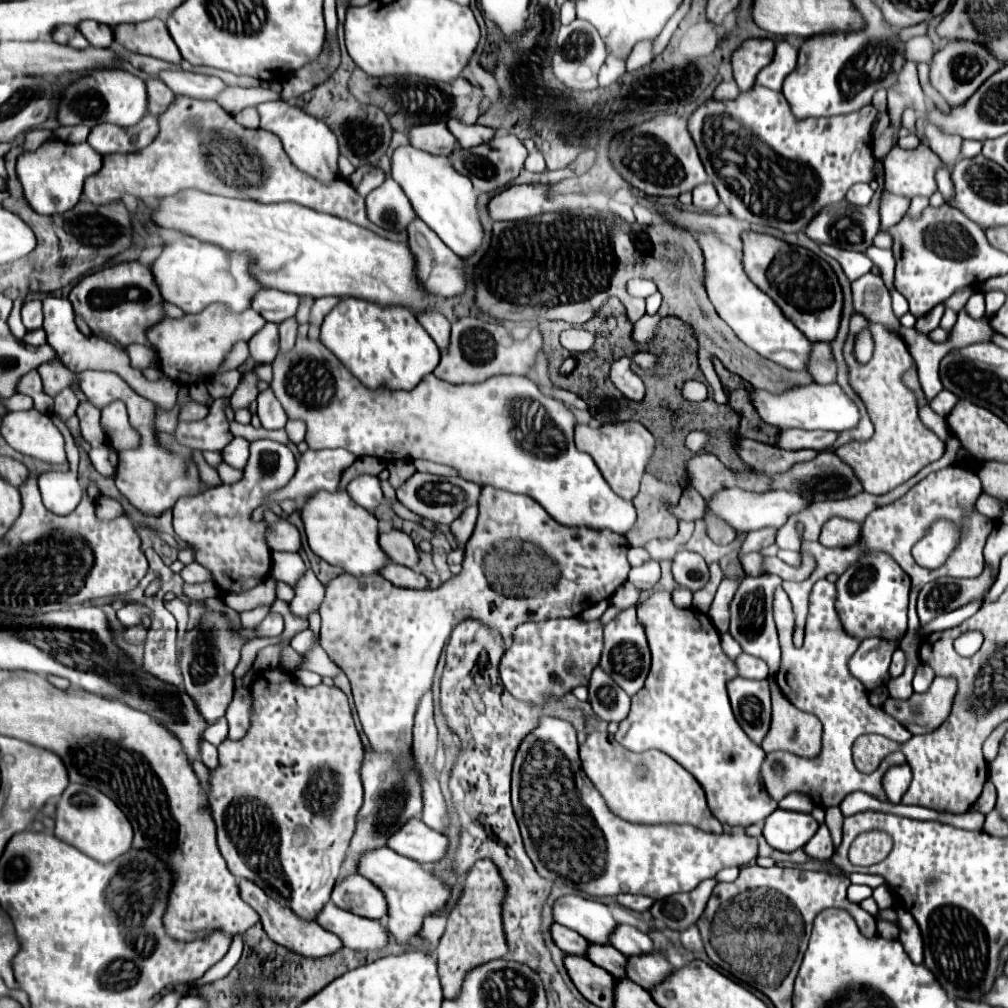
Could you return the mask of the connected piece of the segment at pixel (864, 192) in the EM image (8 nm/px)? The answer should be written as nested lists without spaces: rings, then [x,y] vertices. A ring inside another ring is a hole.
[[[858,183],[856,187],[852,187],[852,189],[848,191],[846,201],[848,201],[850,205],[856,205],[856,207],[866,207],[866,205],[872,201],[872,195],[874,195],[874,191],[870,189],[870,185]]]

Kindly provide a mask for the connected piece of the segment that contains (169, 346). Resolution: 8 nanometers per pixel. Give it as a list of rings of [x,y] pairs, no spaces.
[[[206,307],[198,315],[186,315],[182,319],[164,319],[164,323],[158,323],[156,327],[152,327],[152,331],[148,331],[148,339],[156,343],[160,371],[176,383],[192,385],[198,383],[202,377],[212,375],[236,341],[248,341],[264,325],[266,321],[252,309],[240,315],[228,315],[224,307]]]

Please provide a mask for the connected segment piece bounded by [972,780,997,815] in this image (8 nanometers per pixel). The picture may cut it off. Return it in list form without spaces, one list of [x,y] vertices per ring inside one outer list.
[[[987,780],[980,795],[980,799],[978,799],[978,803],[972,807],[972,811],[982,811],[982,813],[986,815],[986,813],[990,813],[990,811],[992,811],[992,807],[994,807],[996,799],[996,788],[992,784],[992,781]]]

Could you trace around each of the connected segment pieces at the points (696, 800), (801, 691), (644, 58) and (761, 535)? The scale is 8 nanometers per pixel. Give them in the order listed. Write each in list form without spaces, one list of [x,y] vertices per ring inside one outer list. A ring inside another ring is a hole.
[[[592,731],[580,747],[584,773],[602,793],[608,807],[630,823],[690,823],[702,831],[720,833],[722,823],[710,813],[700,783],[672,757],[658,749],[632,753],[608,731]]]
[[[820,579],[810,593],[810,613],[806,619],[804,645],[796,649],[792,645],[792,637],[788,637],[788,595],[784,593],[782,587],[780,591],[776,591],[774,619],[776,619],[780,647],[782,647],[782,665],[780,671],[776,673],[776,683],[792,705],[796,705],[800,711],[816,715],[824,725],[822,755],[818,755],[816,759],[788,757],[788,753],[782,751],[766,755],[762,777],[766,789],[776,801],[780,801],[792,791],[808,795],[814,801],[814,805],[824,809],[840,805],[840,801],[854,791],[864,791],[880,801],[888,801],[882,789],[882,777],[886,775],[888,767],[906,763],[904,755],[888,755],[884,759],[884,767],[876,769],[876,773],[872,775],[864,775],[856,769],[852,761],[852,743],[860,735],[876,733],[894,739],[898,743],[904,743],[912,737],[912,733],[904,729],[894,717],[890,717],[882,707],[874,707],[868,701],[868,693],[864,685],[850,675],[848,661],[854,655],[854,651],[860,647],[862,639],[856,639],[854,635],[844,631],[834,603],[836,603],[836,585],[830,583],[828,579]],[[774,765],[782,765],[782,771],[776,771]]]
[[[638,43],[632,49],[632,55],[626,61],[626,71],[634,71],[634,69],[640,69],[640,67],[648,65],[652,61],[650,49],[652,49],[652,43]]]
[[[760,529],[760,531],[754,531],[754,533],[750,533],[750,535],[746,537],[744,545],[742,545],[742,551],[740,551],[740,555],[746,555],[746,553],[750,553],[750,551],[760,551],[762,547],[768,547],[768,545],[772,545],[772,543],[774,543],[774,537],[776,537],[776,531],[778,531],[778,529],[774,529],[774,531]]]

